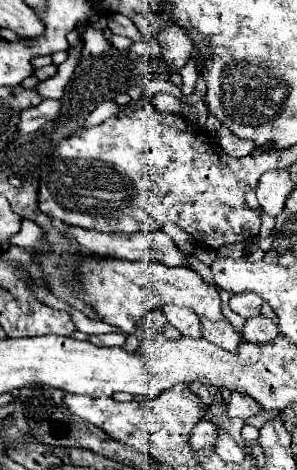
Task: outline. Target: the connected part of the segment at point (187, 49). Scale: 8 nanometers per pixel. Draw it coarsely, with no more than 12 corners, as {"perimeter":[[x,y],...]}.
{"perimeter":[[179,26],[157,40],[171,72],[191,58],[193,42]]}

